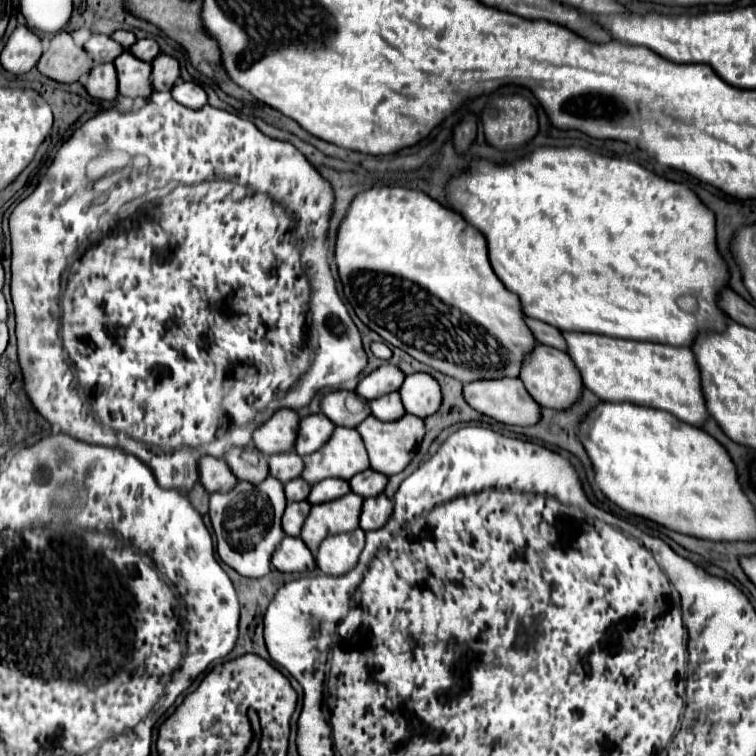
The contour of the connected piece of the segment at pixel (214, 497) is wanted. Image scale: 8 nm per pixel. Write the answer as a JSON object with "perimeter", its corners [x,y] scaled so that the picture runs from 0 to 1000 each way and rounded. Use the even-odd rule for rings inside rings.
{"perimeter":[[[351,631],[343,642],[316,636],[300,652],[279,652],[276,681],[287,708],[287,731],[295,745],[308,750],[321,763],[348,763],[358,755],[358,734],[377,710],[372,700],[372,681],[380,660],[374,639],[364,631]]]}

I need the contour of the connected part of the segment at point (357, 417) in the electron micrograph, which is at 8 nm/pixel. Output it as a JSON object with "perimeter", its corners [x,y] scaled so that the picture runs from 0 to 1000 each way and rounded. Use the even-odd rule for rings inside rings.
{"perimeter":[[[435,517],[425,525],[425,544],[427,549],[433,549],[443,562],[454,562],[454,565],[472,565],[478,560],[478,554],[483,554],[488,549],[488,541],[483,538],[478,546],[464,546],[456,538],[456,528],[459,528],[459,517]]]}

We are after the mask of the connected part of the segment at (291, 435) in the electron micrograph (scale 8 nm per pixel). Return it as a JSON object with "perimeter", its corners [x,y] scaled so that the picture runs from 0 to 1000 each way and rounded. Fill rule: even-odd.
{"perimeter":[[[369,541],[361,546],[358,554],[353,554],[335,570],[335,586],[351,602],[377,599],[388,594],[393,565],[396,549],[385,541]]]}

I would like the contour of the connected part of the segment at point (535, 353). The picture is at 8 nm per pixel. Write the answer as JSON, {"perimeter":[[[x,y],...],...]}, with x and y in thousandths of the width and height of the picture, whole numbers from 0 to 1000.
{"perimeter":[[[708,456],[705,464],[700,464],[694,470],[687,501],[692,504],[692,509],[700,517],[700,522],[716,538],[729,538],[729,541],[753,541],[766,528],[766,522],[771,517],[769,496],[761,488],[761,483],[753,475],[753,470],[747,464],[742,464],[742,462],[724,459],[724,456]]]}

